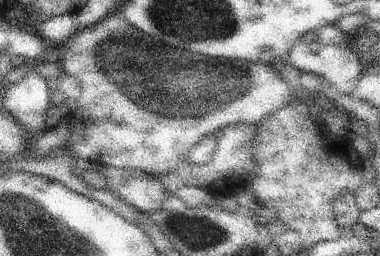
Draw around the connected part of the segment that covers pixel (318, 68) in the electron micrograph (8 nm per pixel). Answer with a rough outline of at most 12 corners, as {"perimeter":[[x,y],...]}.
{"perimeter":[[298,41],[288,63],[320,75],[330,89],[354,97],[362,77],[348,45]]}

